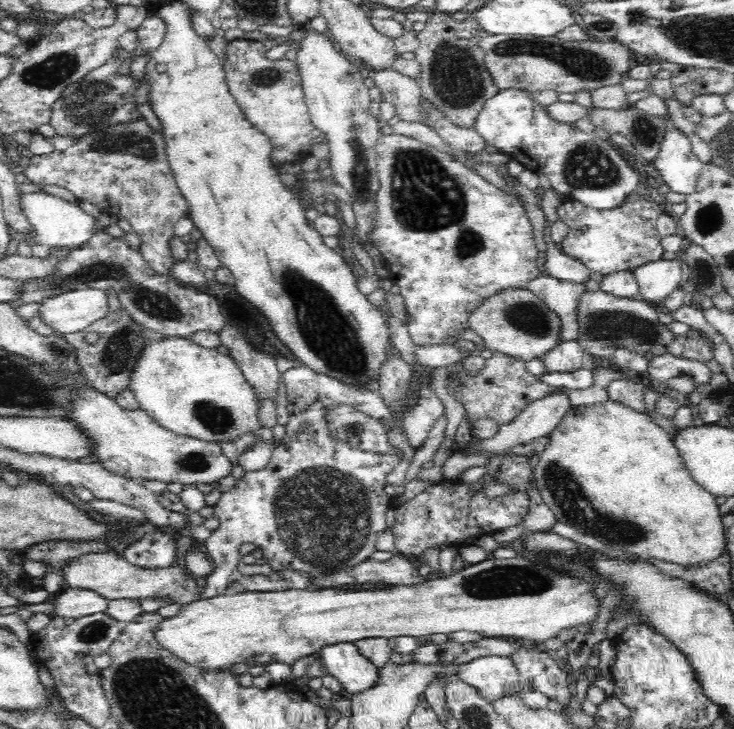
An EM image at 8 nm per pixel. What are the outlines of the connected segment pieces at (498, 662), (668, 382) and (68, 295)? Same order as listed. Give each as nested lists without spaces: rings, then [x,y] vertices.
[[[482,657],[461,664],[456,679],[473,686],[487,703],[522,693],[518,671],[507,657]]]
[[[667,352],[649,360],[648,376],[657,390],[684,400],[700,386],[708,385],[711,377],[706,361],[688,359]]]
[[[72,290],[65,292],[54,298],[47,298],[38,305],[38,312],[35,318],[42,321],[53,333],[61,335],[69,335],[83,331],[96,320],[104,318],[108,313],[108,297],[103,290]]]

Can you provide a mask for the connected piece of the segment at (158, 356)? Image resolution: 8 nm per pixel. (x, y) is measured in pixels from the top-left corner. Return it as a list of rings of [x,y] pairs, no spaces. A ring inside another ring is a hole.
[[[171,336],[146,341],[131,368],[127,388],[134,394],[140,410],[178,435],[221,443],[235,441],[240,435],[261,428],[257,417],[260,402],[235,360],[223,349],[202,347],[191,338]]]

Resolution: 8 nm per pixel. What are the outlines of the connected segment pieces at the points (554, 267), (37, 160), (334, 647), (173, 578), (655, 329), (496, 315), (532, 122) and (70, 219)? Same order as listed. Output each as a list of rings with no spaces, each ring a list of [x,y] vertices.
[[[545,220],[543,227],[543,240],[546,244],[547,250],[543,255],[546,269],[546,274],[563,280],[564,282],[572,282],[574,284],[585,283],[590,280],[591,271],[588,270],[584,264],[579,260],[564,254],[561,250],[554,248],[554,241],[550,238],[550,228],[552,224],[548,224]]]
[[[142,115],[96,132],[82,134],[66,150],[54,150],[42,156],[31,155],[30,159],[24,161],[22,169],[30,183],[62,186],[70,190],[78,201],[87,200],[95,204],[102,214],[116,215],[118,219],[129,222],[142,239],[140,254],[143,259],[160,276],[175,279],[173,268],[176,261],[170,252],[170,240],[175,235],[174,224],[189,216],[189,206],[172,174],[163,135],[155,132]]]
[[[354,643],[327,644],[315,653],[322,668],[338,680],[346,692],[362,692],[378,680],[378,667],[362,655]]]
[[[114,550],[86,553],[65,562],[62,572],[63,587],[96,592],[108,600],[119,598],[170,597],[184,606],[200,592],[201,579],[187,575],[178,565],[159,570],[144,570],[130,564]]]
[[[599,290],[582,291],[577,298],[576,322],[578,325],[578,344],[583,348],[584,354],[596,358],[610,358],[615,350],[631,350],[646,356],[658,344],[665,346],[678,337],[666,323],[660,322],[657,306],[650,305],[636,299],[616,298]]]
[[[505,288],[483,298],[478,306],[472,309],[467,320],[467,328],[470,328],[472,332],[476,332],[482,338],[488,350],[492,350],[494,353],[504,353],[523,361],[542,358],[545,352],[553,349],[558,342],[561,342],[557,340],[560,325],[557,313],[527,288]]]
[[[517,88],[500,90],[486,100],[472,127],[486,144],[510,155],[524,168],[546,174],[558,194],[578,201],[586,208],[614,210],[624,204],[632,192],[637,192],[636,188],[642,182],[640,169],[634,168],[611,140],[580,131],[573,123],[552,120],[546,114],[546,107],[534,103],[528,93]]]
[[[20,192],[19,205],[22,214],[27,218],[27,221],[32,225],[32,228],[36,231],[37,238],[33,240],[37,245],[44,245],[45,247],[57,248],[60,251],[64,251],[66,248],[68,250],[77,250],[83,248],[94,236],[96,227],[94,227],[94,222],[96,219],[92,218],[90,214],[87,214],[80,208],[79,202],[69,202],[60,198],[60,196],[51,195],[44,192]]]

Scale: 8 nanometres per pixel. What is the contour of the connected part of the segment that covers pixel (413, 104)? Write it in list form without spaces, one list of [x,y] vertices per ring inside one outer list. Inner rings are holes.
[[[382,70],[371,74],[376,88],[380,90],[382,101],[395,105],[398,118],[402,121],[421,122],[418,101],[422,100],[422,90],[418,81],[396,70]]]

